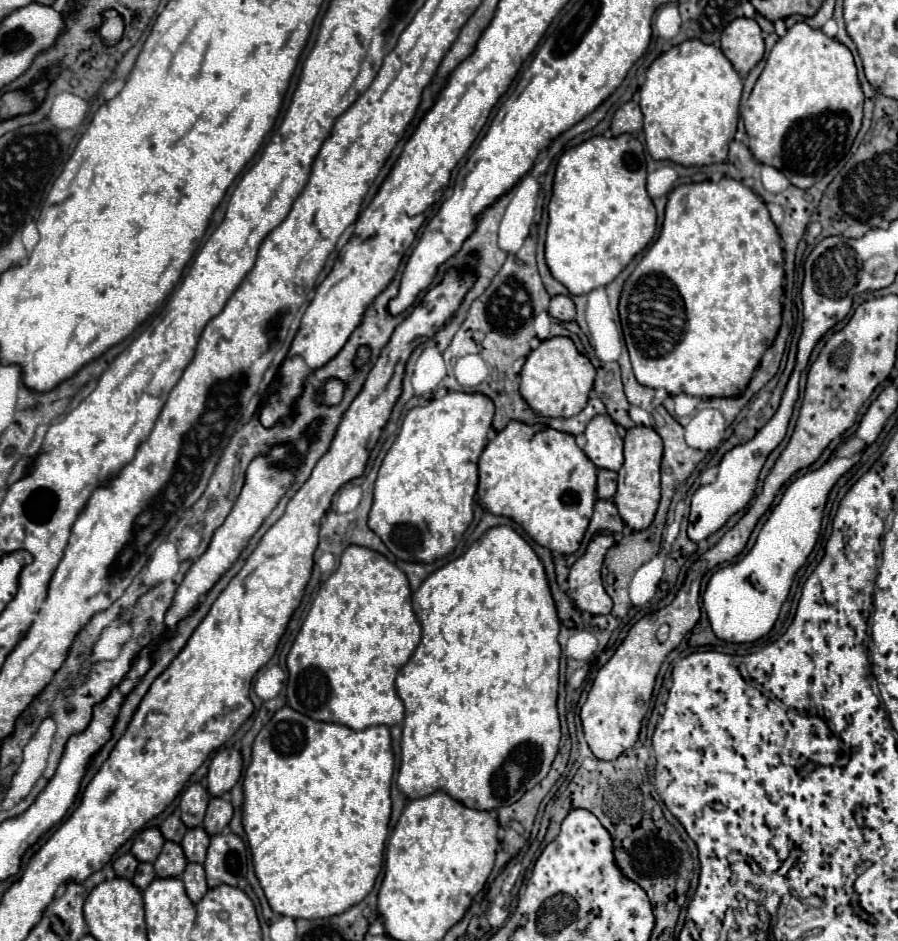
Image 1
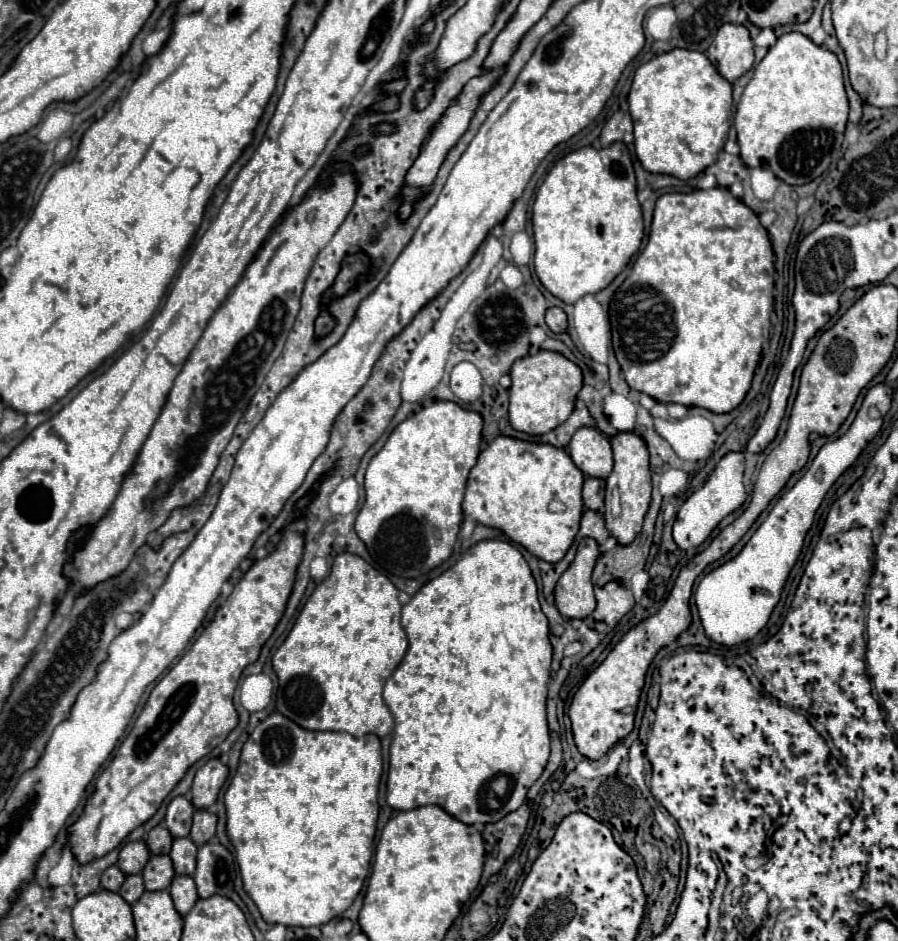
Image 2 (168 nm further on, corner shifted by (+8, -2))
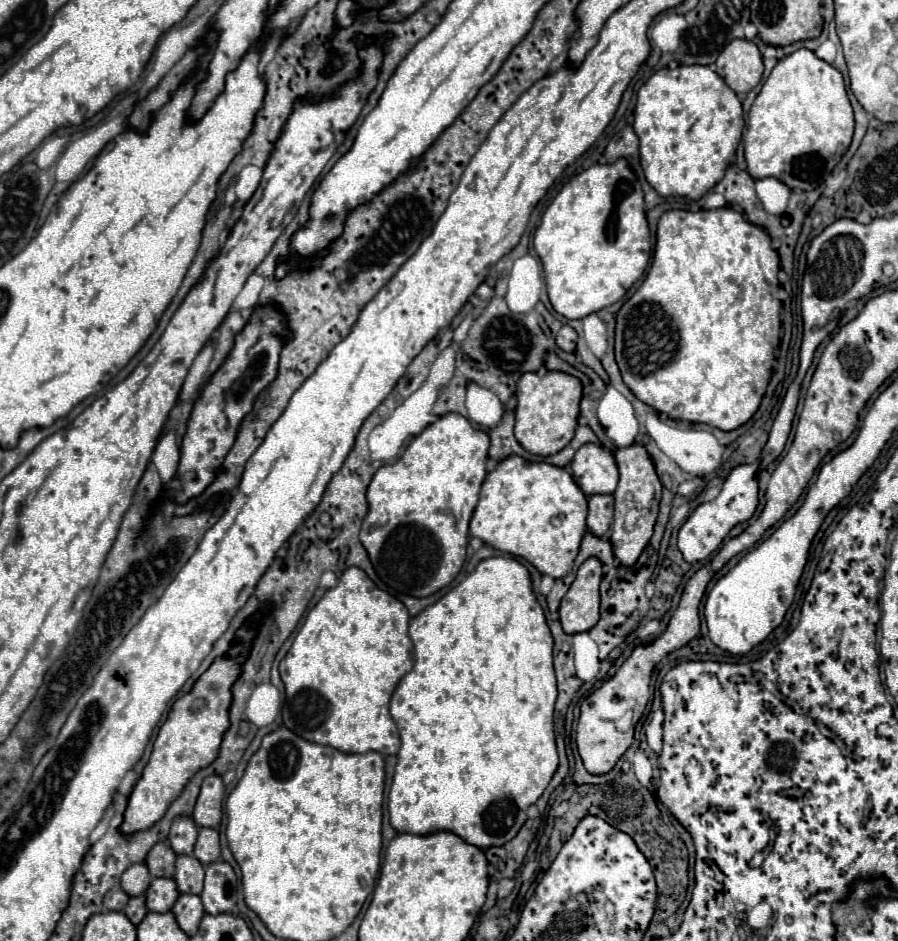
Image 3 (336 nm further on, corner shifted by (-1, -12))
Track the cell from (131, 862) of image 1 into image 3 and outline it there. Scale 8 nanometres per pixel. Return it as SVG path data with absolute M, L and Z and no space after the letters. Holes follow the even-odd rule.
M115 887L115 889L111 889L111 891L105 895L103 905L105 905L107 911L123 911L125 905L127 905L127 901L129 901L129 895L127 895L123 889Z

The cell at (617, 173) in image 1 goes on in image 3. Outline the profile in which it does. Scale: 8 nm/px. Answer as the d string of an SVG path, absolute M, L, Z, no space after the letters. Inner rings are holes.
M625 159L611 165L593 165L573 177L541 217L533 247L543 263L547 293L553 309L567 319L583 319L623 299L629 287L643 275L651 257L651 235L645 219L643 191Z

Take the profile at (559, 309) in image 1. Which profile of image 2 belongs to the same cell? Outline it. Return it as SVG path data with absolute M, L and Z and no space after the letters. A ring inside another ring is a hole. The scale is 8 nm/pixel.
M550 307L546 311L546 325L554 331L554 333L562 333L568 329L568 321L566 321L566 313L560 307Z

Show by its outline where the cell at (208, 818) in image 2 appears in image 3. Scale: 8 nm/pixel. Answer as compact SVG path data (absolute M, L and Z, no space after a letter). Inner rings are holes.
M203 827L199 829L199 837L195 843L195 857L199 859L199 863L209 865L213 861L219 859L219 833L215 829Z

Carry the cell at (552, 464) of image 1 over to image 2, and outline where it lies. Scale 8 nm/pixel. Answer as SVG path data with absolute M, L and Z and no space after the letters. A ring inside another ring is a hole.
M498 435L478 455L478 463L472 467L468 475L468 487L466 487L462 509L464 509L464 515L472 517L476 523L504 531L512 541L524 545L534 557L544 559L548 563L556 563L566 555L566 551L574 543L574 537L580 529L580 519L584 511L582 483L584 483L584 475L572 463L566 449L560 449L548 443L520 441L514 437ZM554 503L558 505L558 511L552 509Z

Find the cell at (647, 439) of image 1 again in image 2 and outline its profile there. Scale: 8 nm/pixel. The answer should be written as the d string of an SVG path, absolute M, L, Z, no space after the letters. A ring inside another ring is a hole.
M618 433L610 439L612 443L612 451L614 451L614 469L610 473L610 477L606 479L606 527L610 531L610 535L614 535L618 539L618 543L628 545L634 541L634 537L640 533L642 529L642 521L644 515L648 511L650 505L650 491L652 491L652 483L650 483L650 455L648 455L648 447L644 443L644 439L636 433ZM618 487L620 491L620 507L622 513L618 517L614 517L610 513L610 497L612 497L612 489Z

